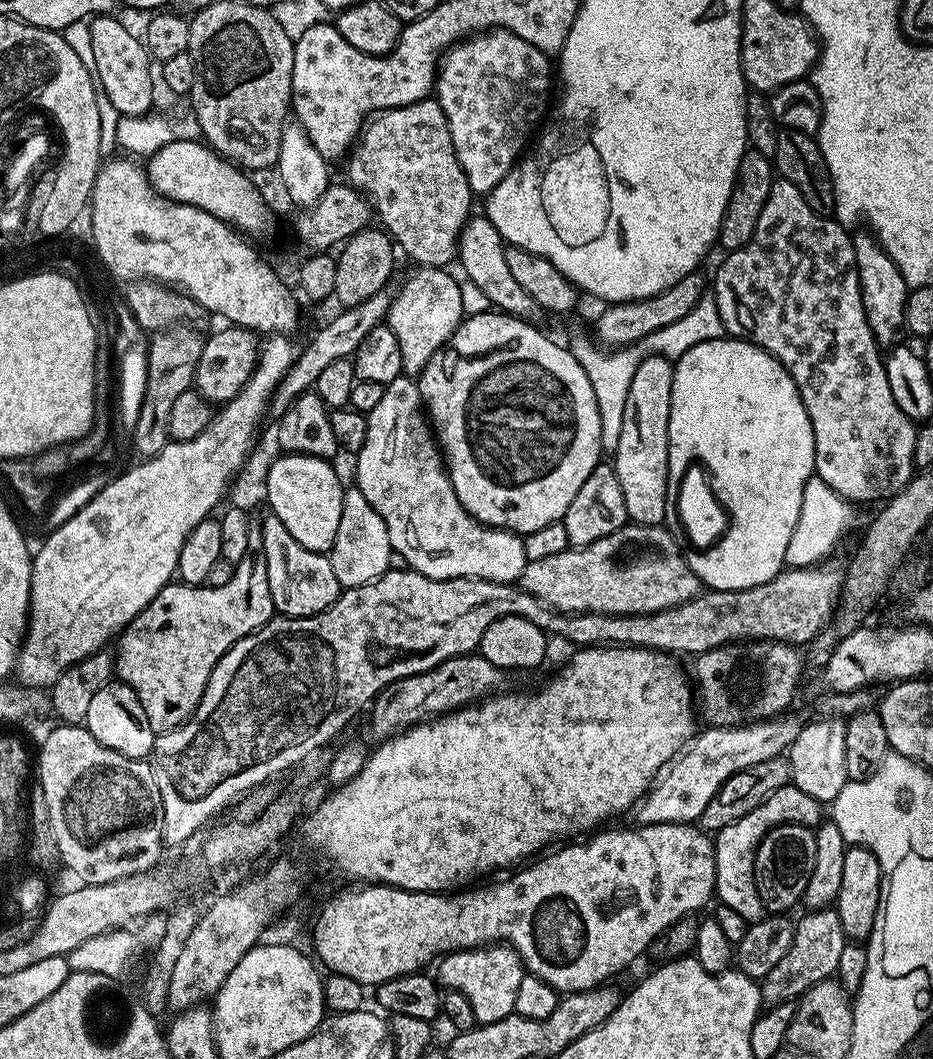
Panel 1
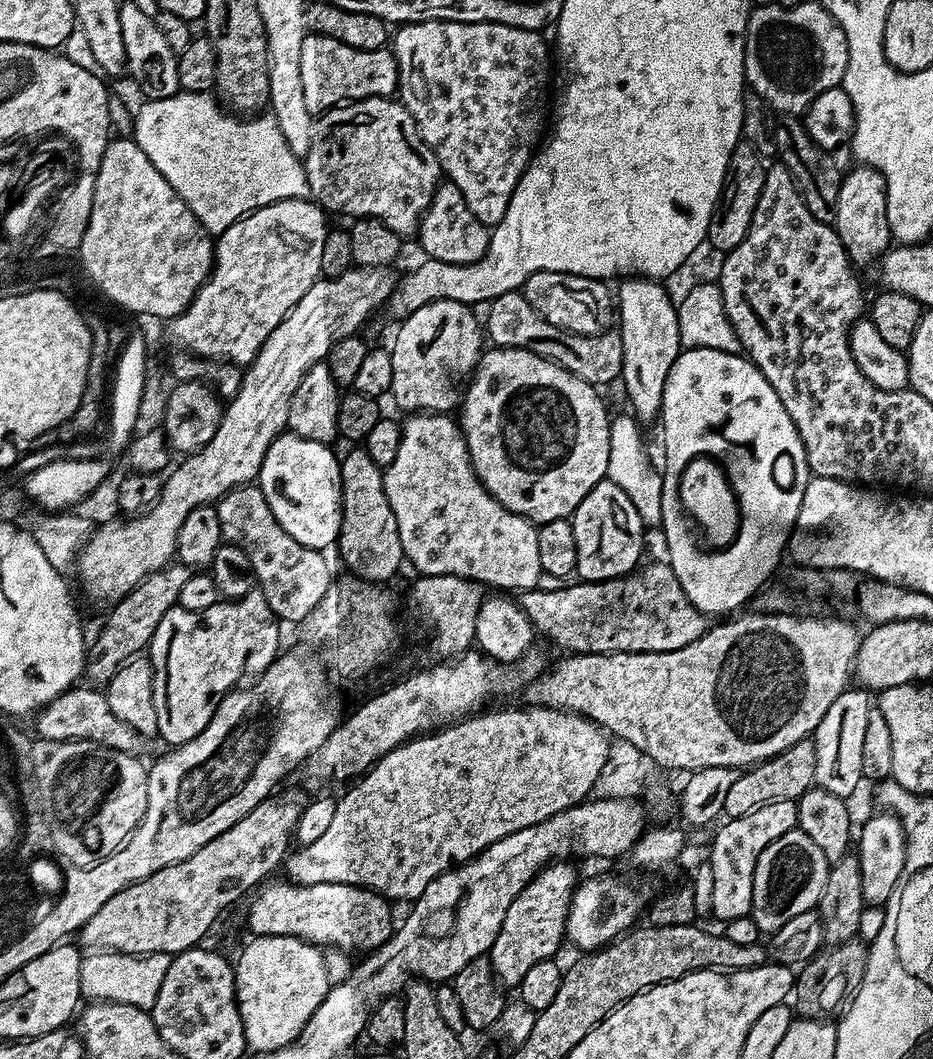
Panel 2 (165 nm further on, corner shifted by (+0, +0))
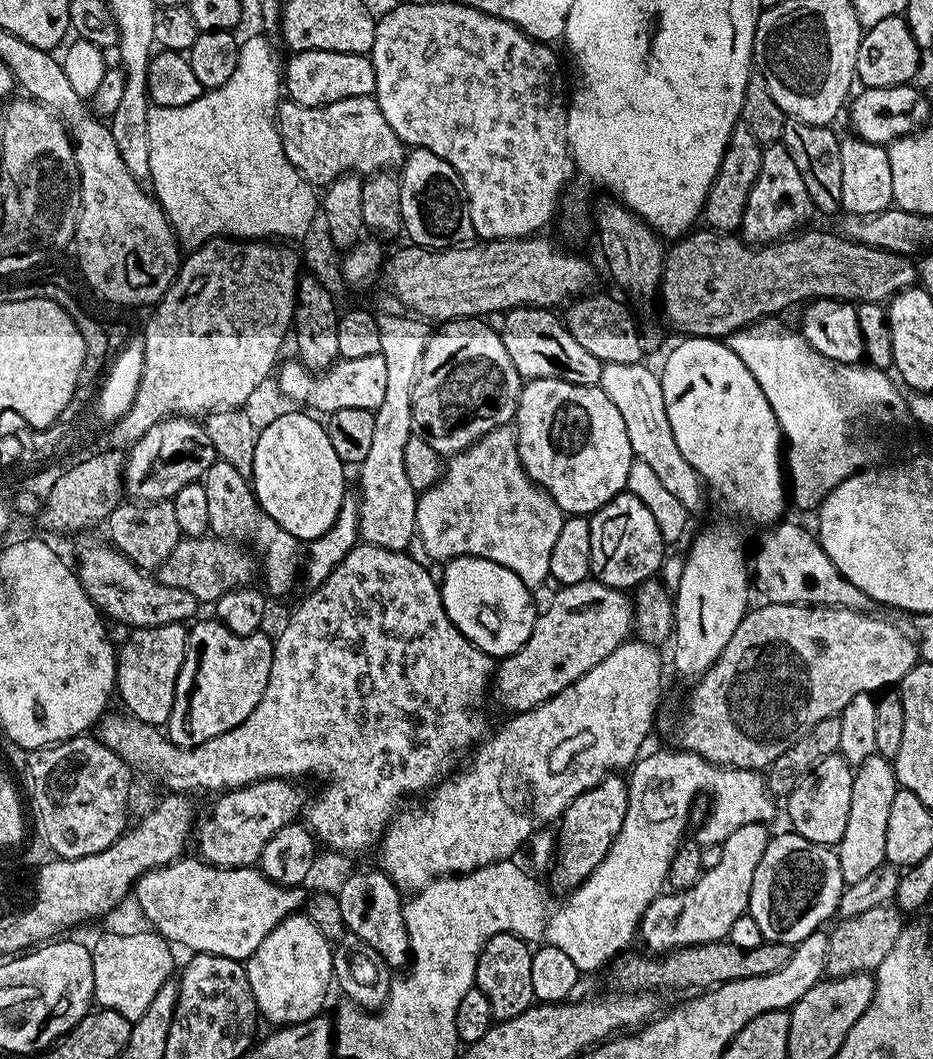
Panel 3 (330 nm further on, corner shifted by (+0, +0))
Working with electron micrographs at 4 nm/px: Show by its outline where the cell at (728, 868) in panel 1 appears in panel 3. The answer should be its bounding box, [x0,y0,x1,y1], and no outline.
[638,823,770,953]

